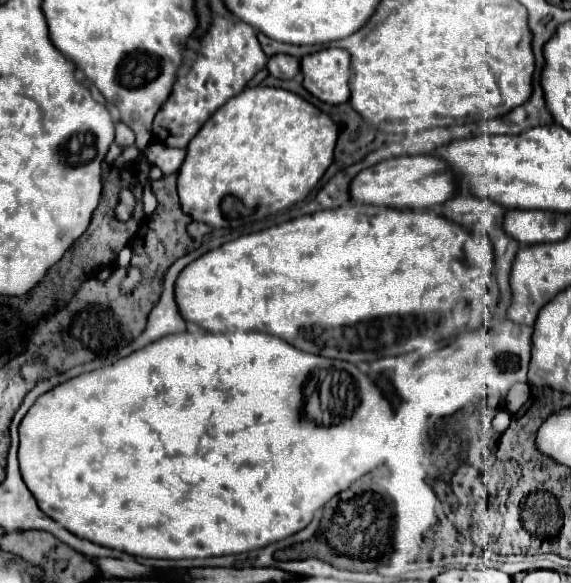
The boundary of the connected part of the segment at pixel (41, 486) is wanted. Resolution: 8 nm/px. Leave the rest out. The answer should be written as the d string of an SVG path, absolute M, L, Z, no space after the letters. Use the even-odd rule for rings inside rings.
M189 325L183 333L165 335L147 347L119 359L109 367L101 367L69 379L49 393L41 395L19 425L21 445L19 445L19 467L25 485L35 495L39 507L53 521L69 529L81 539L93 541L103 547L119 549L129 555L153 557L153 559L193 559L193 557L213 557L213 555L237 555L253 549L261 549L269 543L281 541L301 529L305 529L313 513L321 509L337 493L349 489L359 477L381 467L383 443L387 435L387 425L393 409L383 397L381 389L361 373L353 363L319 357L295 349L293 345L281 341L279 337L257 333L257 331L235 331L235 333L211 333ZM313 371L327 373L327 407L321 413L307 415L305 403L305 383Z

